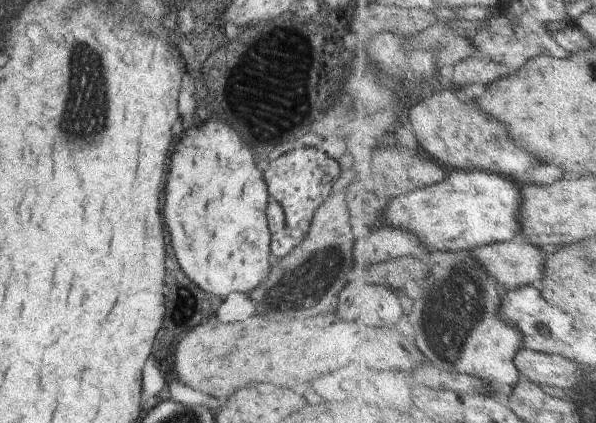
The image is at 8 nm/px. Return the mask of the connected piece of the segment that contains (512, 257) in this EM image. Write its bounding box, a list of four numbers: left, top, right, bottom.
[470,236,552,290]

